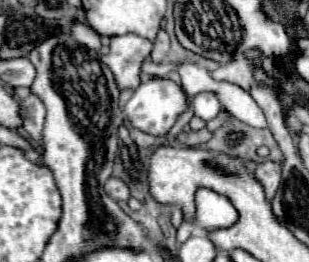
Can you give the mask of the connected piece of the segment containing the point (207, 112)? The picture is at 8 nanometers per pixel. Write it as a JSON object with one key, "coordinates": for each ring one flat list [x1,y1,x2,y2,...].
{"coordinates":[[202,92,202,94,196,94,194,100,192,100,192,108,194,108,194,114,200,116,202,120,212,120,218,116,218,112,222,110,218,98,212,94,212,92]]}

